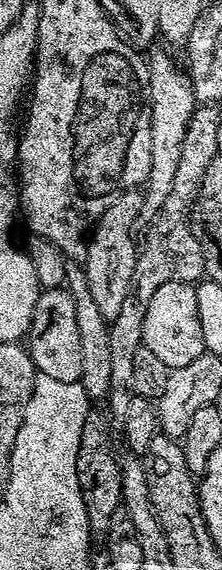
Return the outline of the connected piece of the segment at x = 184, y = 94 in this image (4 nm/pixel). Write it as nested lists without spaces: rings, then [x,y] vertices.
[[[165,53],[148,58],[149,62],[149,118],[151,119],[151,171],[143,186],[145,198],[137,216],[138,226],[147,227],[155,219],[159,207],[167,200],[175,171],[179,167],[179,155],[183,148],[183,135],[187,135],[187,123],[199,102],[193,96],[188,72],[177,70],[177,65]]]

